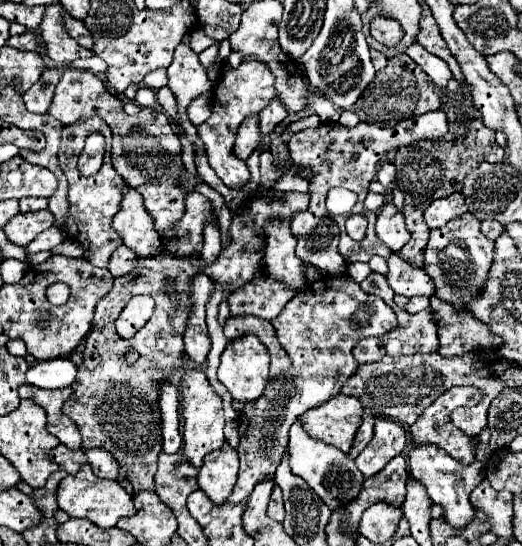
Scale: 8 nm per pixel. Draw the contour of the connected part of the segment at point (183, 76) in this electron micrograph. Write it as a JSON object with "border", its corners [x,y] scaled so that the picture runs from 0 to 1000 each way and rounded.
{"border":[[[360,62],[352,81],[337,88],[333,114],[322,121],[322,158],[333,168],[345,201],[356,201],[372,179],[406,165],[406,150],[398,147],[379,99],[364,88]]]}

